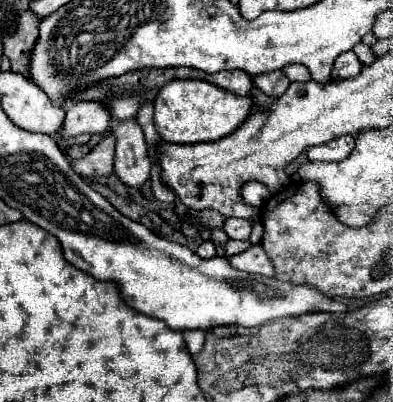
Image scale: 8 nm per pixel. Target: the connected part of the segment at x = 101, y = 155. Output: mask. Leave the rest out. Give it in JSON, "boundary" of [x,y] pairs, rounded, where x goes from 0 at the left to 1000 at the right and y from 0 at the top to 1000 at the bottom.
{"boundary":[[[270,333],[254,358],[219,383],[209,398],[178,398],[183,423],[209,443],[244,443],[265,433],[285,433],[290,408],[290,338]]]}

